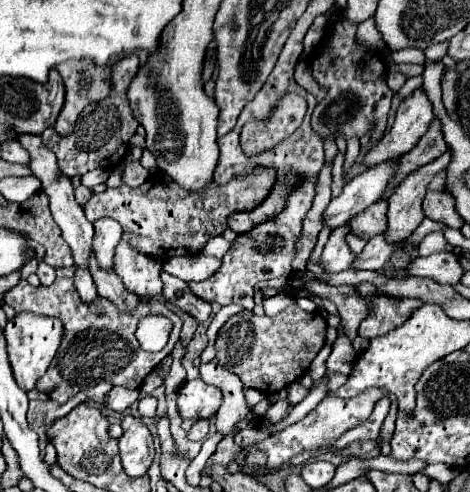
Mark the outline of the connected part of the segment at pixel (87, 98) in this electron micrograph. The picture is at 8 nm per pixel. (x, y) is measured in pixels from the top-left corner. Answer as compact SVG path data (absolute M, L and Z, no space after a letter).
M61 62L57 70L67 88L67 96L65 106L55 122L55 130L59 134L71 134L83 106L93 104L109 94L109 82L105 78L109 68L89 66L89 62Z

